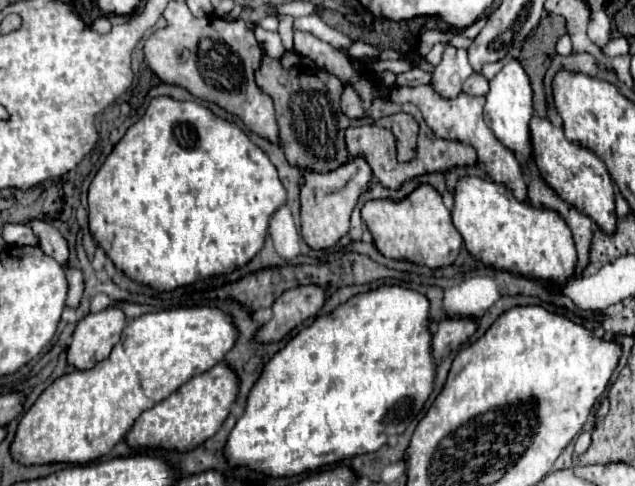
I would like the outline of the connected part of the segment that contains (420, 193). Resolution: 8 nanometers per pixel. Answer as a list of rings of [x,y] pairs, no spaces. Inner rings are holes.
[[[418,187],[410,197],[400,203],[390,199],[368,201],[362,207],[362,221],[374,237],[376,249],[388,257],[398,261],[412,261],[416,265],[424,265],[430,269],[448,267],[456,261],[462,249],[462,235],[456,231],[450,211],[442,203],[442,195],[430,187]]]

